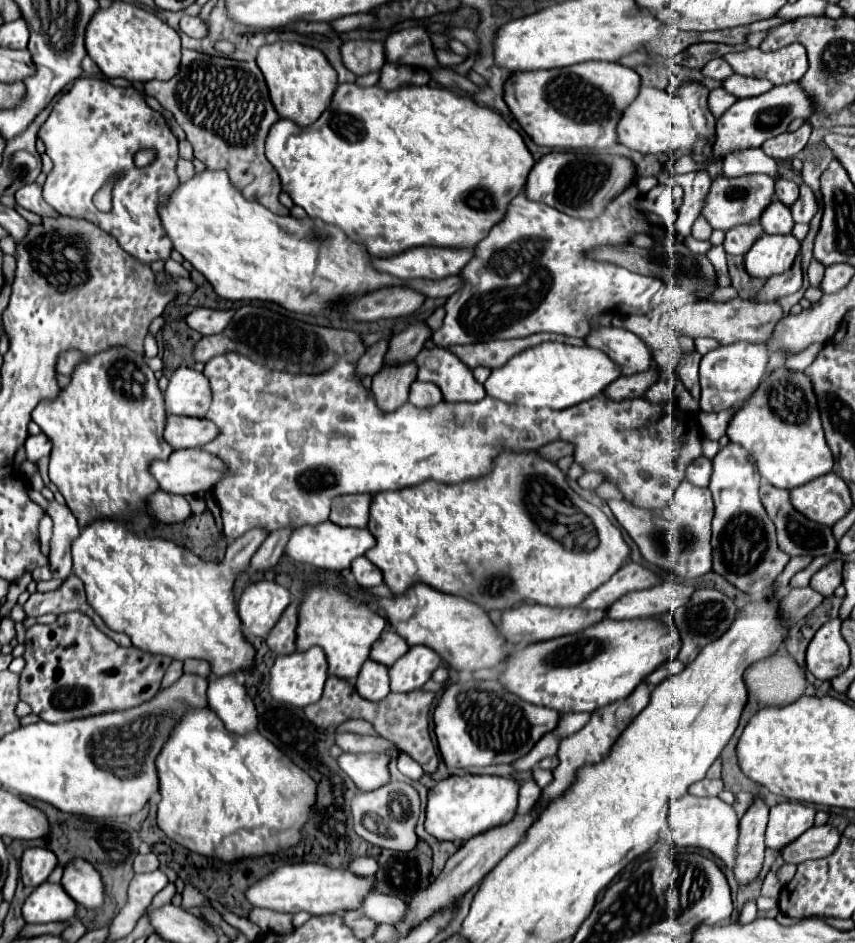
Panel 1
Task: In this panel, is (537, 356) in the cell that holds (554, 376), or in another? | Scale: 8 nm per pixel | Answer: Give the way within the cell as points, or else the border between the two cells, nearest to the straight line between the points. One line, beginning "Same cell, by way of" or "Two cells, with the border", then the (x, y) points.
Same cell, by way of (542, 368)

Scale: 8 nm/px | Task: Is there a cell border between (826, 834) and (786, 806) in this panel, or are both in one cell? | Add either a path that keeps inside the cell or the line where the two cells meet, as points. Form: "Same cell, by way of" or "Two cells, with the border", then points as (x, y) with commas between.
Two cells, with the border (778, 852), (814, 826)

